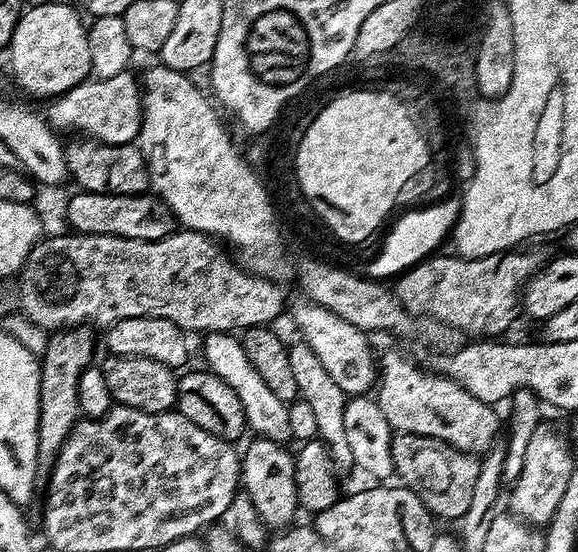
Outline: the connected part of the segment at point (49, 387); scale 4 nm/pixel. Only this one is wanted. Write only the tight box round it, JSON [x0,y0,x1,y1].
[38,325,95,472]

